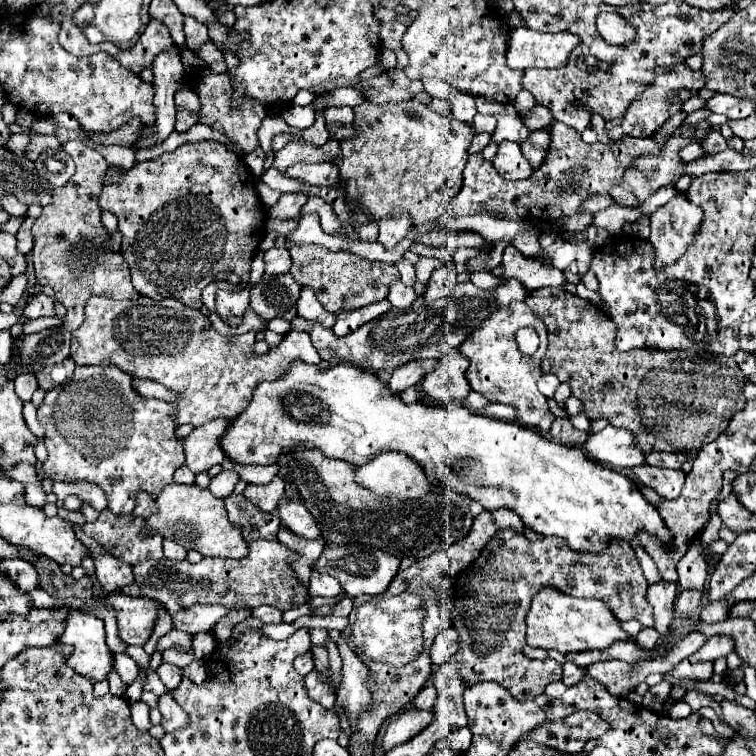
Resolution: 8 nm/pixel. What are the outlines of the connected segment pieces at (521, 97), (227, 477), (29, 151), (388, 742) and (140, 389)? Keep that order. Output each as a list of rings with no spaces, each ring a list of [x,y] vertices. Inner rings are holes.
[[[521,91],[521,93],[517,95],[517,99],[513,101],[513,107],[515,107],[517,113],[529,111],[533,105],[535,105],[535,97],[533,97],[529,91]]]
[[[229,469],[229,471],[221,471],[219,475],[211,477],[209,491],[211,491],[215,497],[225,499],[225,497],[229,497],[229,495],[233,493],[237,481],[239,481],[239,477],[237,477],[237,473],[233,473],[233,469]]]
[[[25,129],[25,131],[31,133],[31,141],[29,141],[27,149],[25,149],[25,155],[27,155],[29,159],[33,159],[33,161],[35,161],[35,157],[37,157],[39,153],[43,153],[45,149],[53,149],[53,147],[59,147],[59,145],[61,145],[55,135],[39,135],[39,133],[31,131],[31,129]]]
[[[405,709],[399,713],[387,727],[385,737],[383,737],[383,747],[385,751],[413,739],[417,733],[421,733],[429,723],[433,721],[433,711],[413,711]]]
[[[133,377],[133,385],[135,385],[135,391],[143,397],[157,397],[157,399],[165,399],[165,401],[177,401],[177,393],[155,383],[155,381],[143,381],[143,379],[137,379]]]

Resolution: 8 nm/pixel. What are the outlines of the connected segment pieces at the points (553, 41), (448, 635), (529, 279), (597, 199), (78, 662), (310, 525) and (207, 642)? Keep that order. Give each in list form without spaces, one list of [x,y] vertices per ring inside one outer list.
[[[529,27],[511,31],[507,65],[511,69],[559,69],[565,67],[569,53],[579,45],[573,33],[539,33]]]
[[[453,627],[437,633],[433,645],[431,645],[431,661],[435,667],[445,665],[459,649],[459,639],[457,639],[457,631]]]
[[[509,245],[503,251],[503,277],[515,277],[519,279],[527,291],[539,289],[539,287],[563,287],[565,277],[559,269],[553,265],[539,263],[535,259],[523,257],[521,251],[517,251],[513,245]]]
[[[593,194],[591,195],[578,209],[578,213],[589,212],[597,213],[599,210],[604,210],[615,202],[607,194]]]
[[[71,611],[59,643],[75,647],[73,655],[67,659],[67,665],[79,675],[89,677],[91,683],[107,679],[115,665],[113,653],[105,643],[105,625],[97,617]]]
[[[287,503],[279,507],[279,517],[281,523],[291,529],[293,533],[297,533],[299,537],[305,539],[317,539],[321,535],[321,529],[317,527],[317,523],[313,521],[311,513],[305,509],[305,505],[301,503]]]
[[[199,633],[193,637],[193,655],[195,659],[203,661],[207,655],[211,655],[215,649],[215,639],[211,633]]]

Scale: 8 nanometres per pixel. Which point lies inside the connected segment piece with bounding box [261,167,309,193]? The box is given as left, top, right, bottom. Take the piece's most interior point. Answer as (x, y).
(273, 179)

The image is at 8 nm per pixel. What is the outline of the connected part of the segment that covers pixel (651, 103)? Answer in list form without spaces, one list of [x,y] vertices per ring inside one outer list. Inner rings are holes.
[[[685,63],[675,65],[675,69],[657,69],[657,77],[653,79],[649,95],[637,95],[633,99],[633,105],[629,105],[629,109],[625,111],[625,117],[623,117],[623,123],[621,123],[625,135],[653,137],[653,133],[657,133],[661,129],[661,125],[675,111],[679,111],[689,97],[697,95],[703,87],[705,87],[705,73],[693,71]]]

